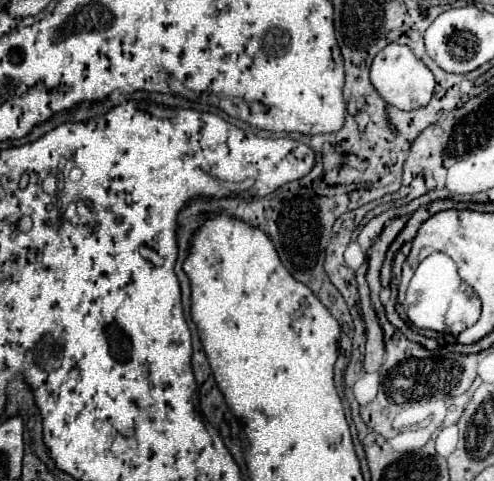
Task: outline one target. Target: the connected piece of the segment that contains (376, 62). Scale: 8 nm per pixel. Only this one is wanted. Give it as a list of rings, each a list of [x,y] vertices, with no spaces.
[[[389,44],[373,58],[371,84],[387,104],[399,110],[417,110],[427,106],[435,88],[431,70],[419,58],[415,58],[409,46],[401,46],[401,44]]]

